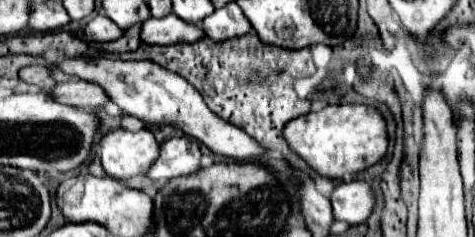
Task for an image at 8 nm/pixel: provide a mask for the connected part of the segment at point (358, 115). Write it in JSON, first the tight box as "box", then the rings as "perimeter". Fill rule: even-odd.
{"box":[284,105,388,179],"perimeter":[[[328,105],[322,111],[310,111],[284,127],[284,139],[314,173],[330,179],[342,179],[364,171],[382,159],[388,147],[382,115],[366,105]]]}

